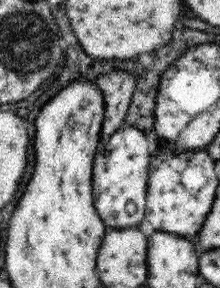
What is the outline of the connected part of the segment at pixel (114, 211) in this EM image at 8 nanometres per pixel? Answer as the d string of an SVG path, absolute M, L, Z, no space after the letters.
M129 125L114 132L104 144L103 150L95 155L92 180L94 205L108 230L137 227L143 220L146 211L149 162L151 153L146 133Z

